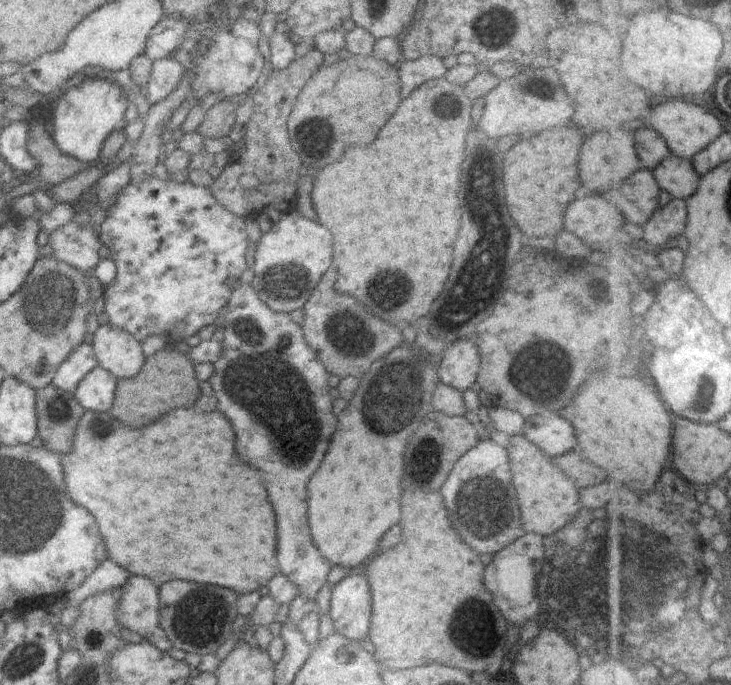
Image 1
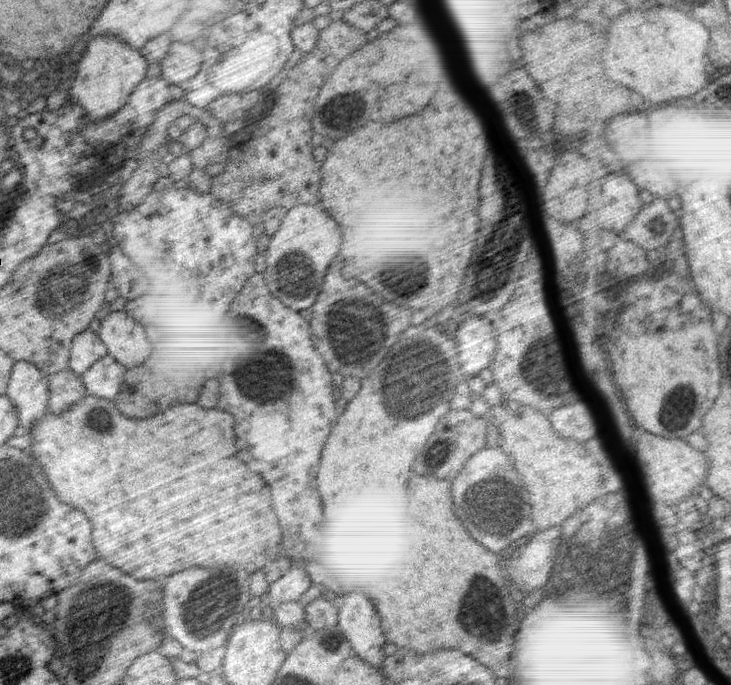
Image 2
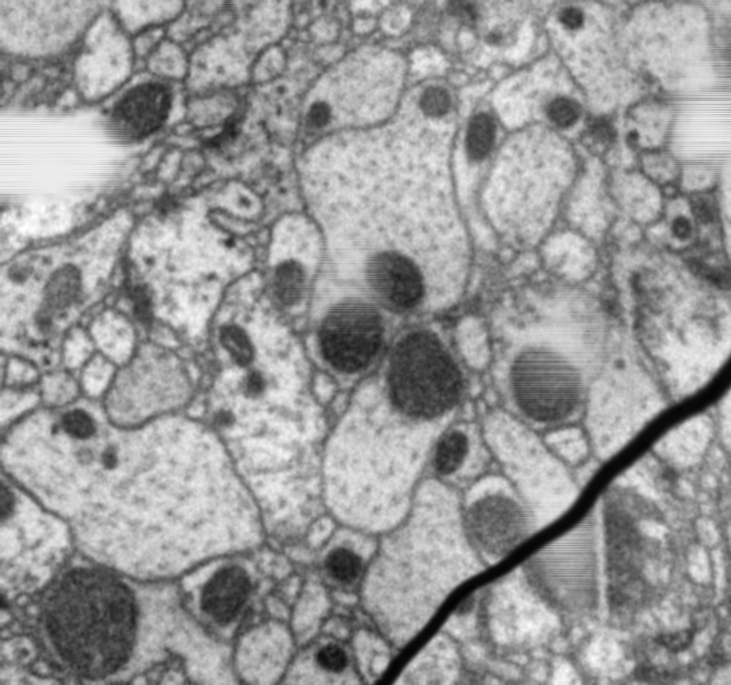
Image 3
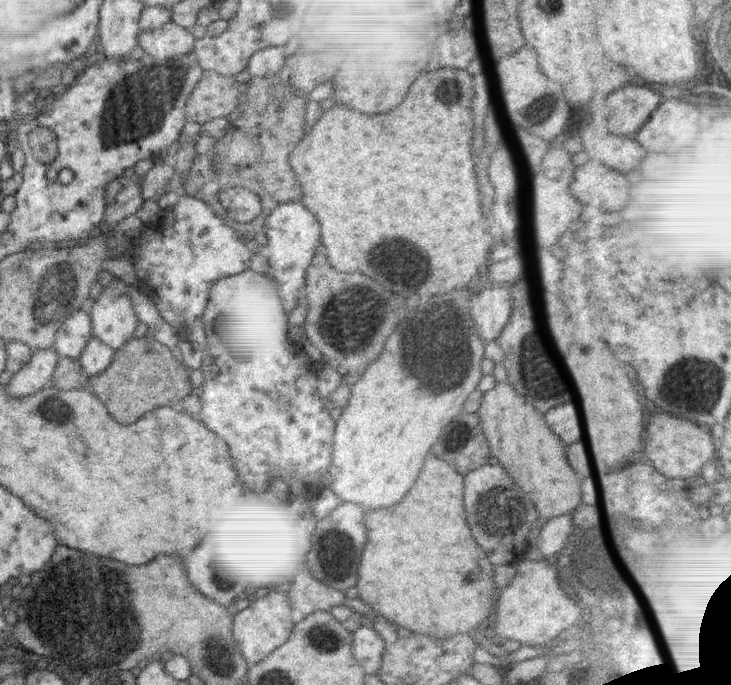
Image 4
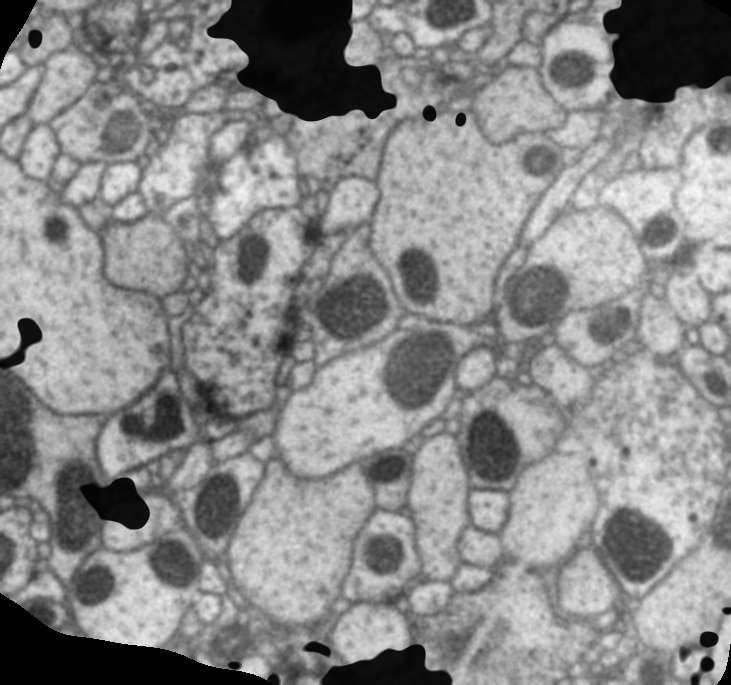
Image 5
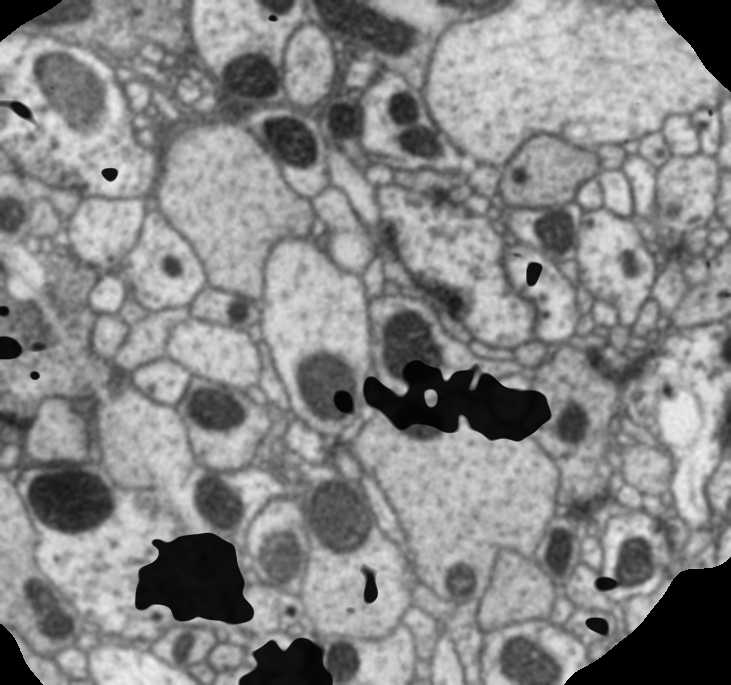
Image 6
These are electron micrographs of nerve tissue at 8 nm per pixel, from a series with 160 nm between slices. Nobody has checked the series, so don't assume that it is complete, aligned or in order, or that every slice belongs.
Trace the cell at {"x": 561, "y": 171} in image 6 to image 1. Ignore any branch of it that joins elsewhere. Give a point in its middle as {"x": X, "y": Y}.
{"x": 168, "y": 381}

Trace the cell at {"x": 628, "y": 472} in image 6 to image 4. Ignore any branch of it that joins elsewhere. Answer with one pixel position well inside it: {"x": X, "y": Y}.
{"x": 216, "y": 96}

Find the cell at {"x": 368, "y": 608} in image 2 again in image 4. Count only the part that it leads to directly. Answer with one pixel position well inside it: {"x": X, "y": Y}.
{"x": 367, "y": 647}

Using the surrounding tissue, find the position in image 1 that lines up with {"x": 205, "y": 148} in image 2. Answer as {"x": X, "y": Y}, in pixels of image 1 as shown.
{"x": 193, "y": 154}

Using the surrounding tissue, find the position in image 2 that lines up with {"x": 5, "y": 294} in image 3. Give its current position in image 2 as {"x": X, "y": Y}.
{"x": 9, "y": 289}

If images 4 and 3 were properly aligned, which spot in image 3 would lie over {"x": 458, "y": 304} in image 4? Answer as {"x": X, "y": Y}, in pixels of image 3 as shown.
{"x": 445, "y": 318}

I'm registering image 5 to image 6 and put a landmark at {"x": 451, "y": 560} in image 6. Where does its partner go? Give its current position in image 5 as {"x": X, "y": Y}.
{"x": 526, "y": 172}

